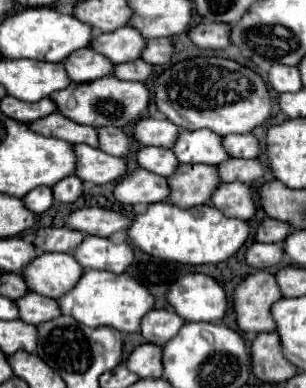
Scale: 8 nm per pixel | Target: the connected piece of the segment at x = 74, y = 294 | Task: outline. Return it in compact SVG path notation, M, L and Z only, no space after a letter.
M86 270L80 282L58 300L62 314L74 316L78 322L98 328L98 326L112 326L124 334L140 332L140 322L148 310L154 310L156 298L150 290L140 284L130 274L108 274L106 270Z

